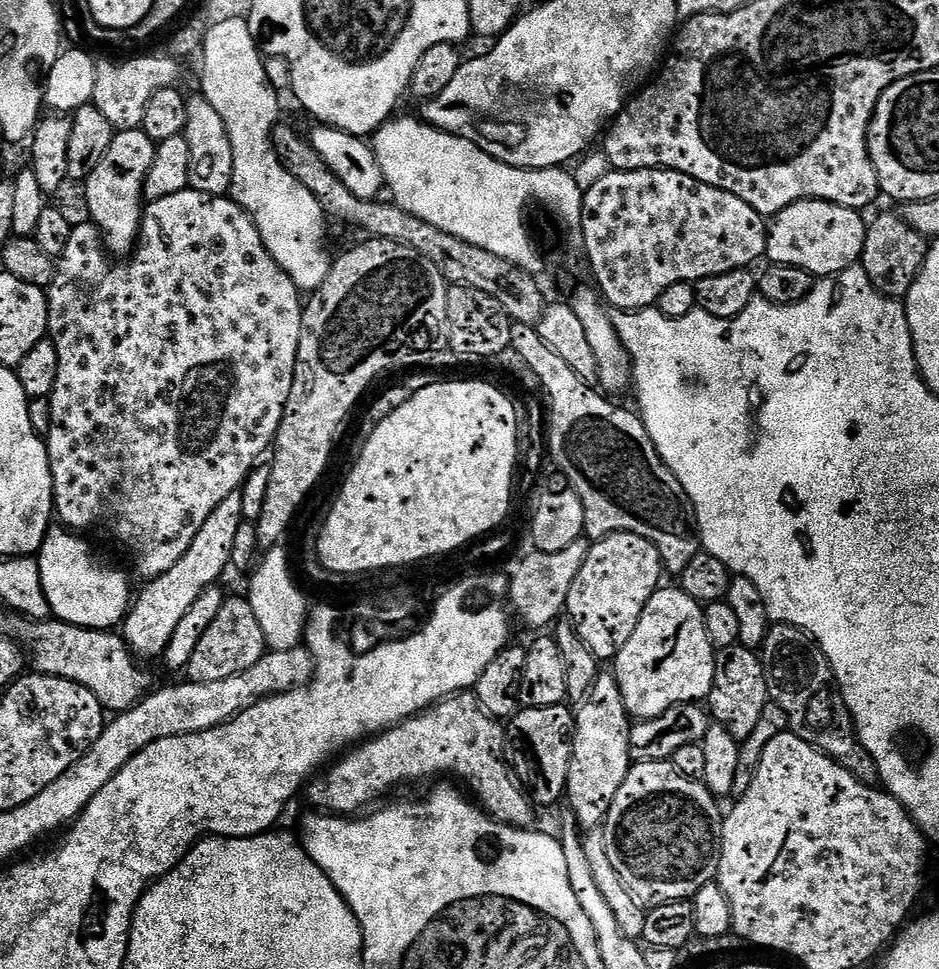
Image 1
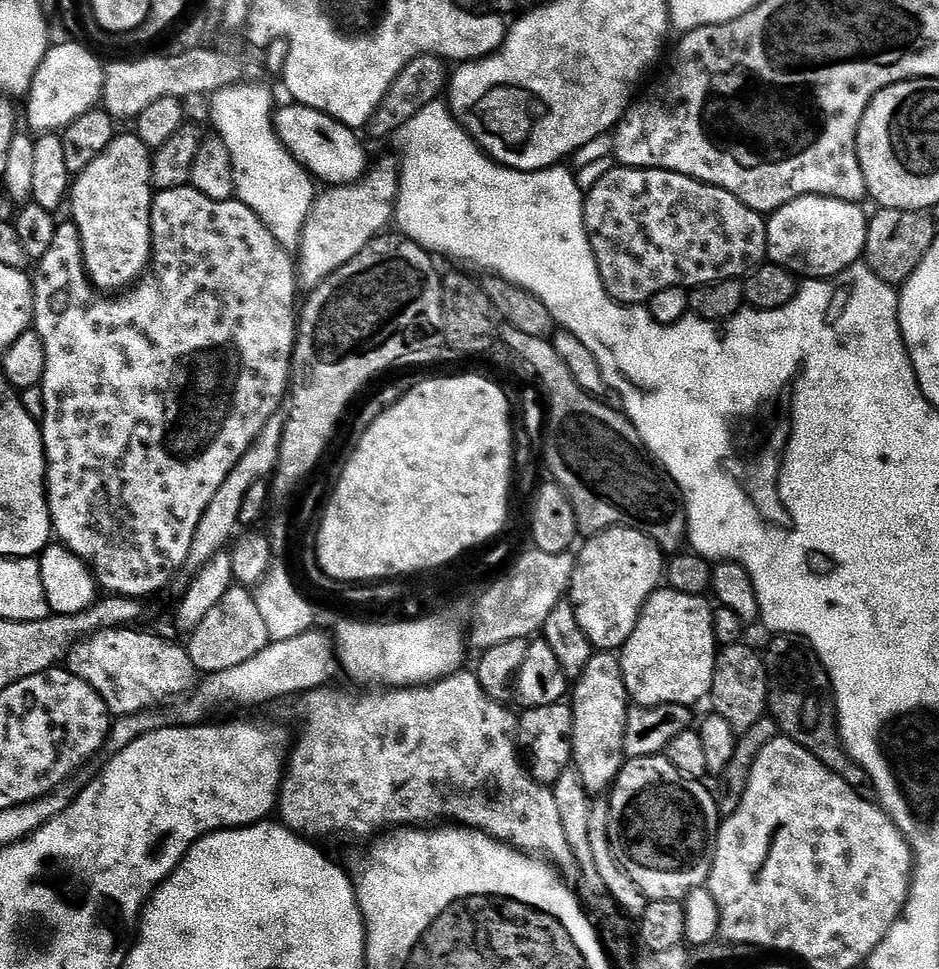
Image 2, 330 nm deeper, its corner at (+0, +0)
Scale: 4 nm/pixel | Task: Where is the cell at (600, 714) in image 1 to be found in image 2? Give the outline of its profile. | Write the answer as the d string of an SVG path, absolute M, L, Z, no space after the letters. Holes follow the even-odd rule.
M612 650L597 651L584 663L582 674L575 677L570 692L574 768L588 794L607 793L624 767L630 719L628 704L630 697L619 655Z

